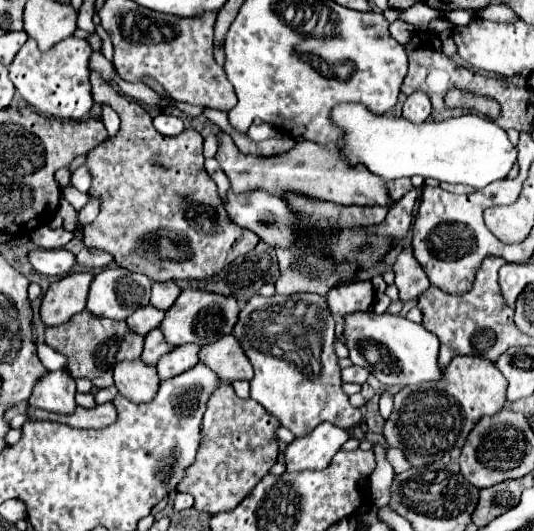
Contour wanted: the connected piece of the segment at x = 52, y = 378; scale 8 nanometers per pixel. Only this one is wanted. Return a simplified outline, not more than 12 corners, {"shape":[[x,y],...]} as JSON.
{"shape":[[65,369],[45,373],[29,405],[73,413],[75,379]]}

